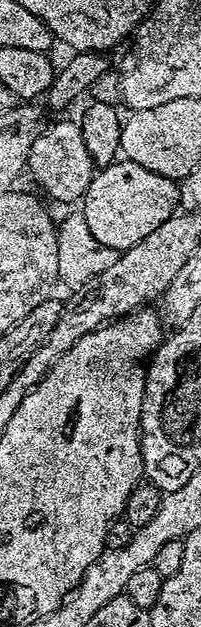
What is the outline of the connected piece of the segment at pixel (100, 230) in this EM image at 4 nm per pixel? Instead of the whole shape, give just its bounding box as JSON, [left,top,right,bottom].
[81,160,180,251]

